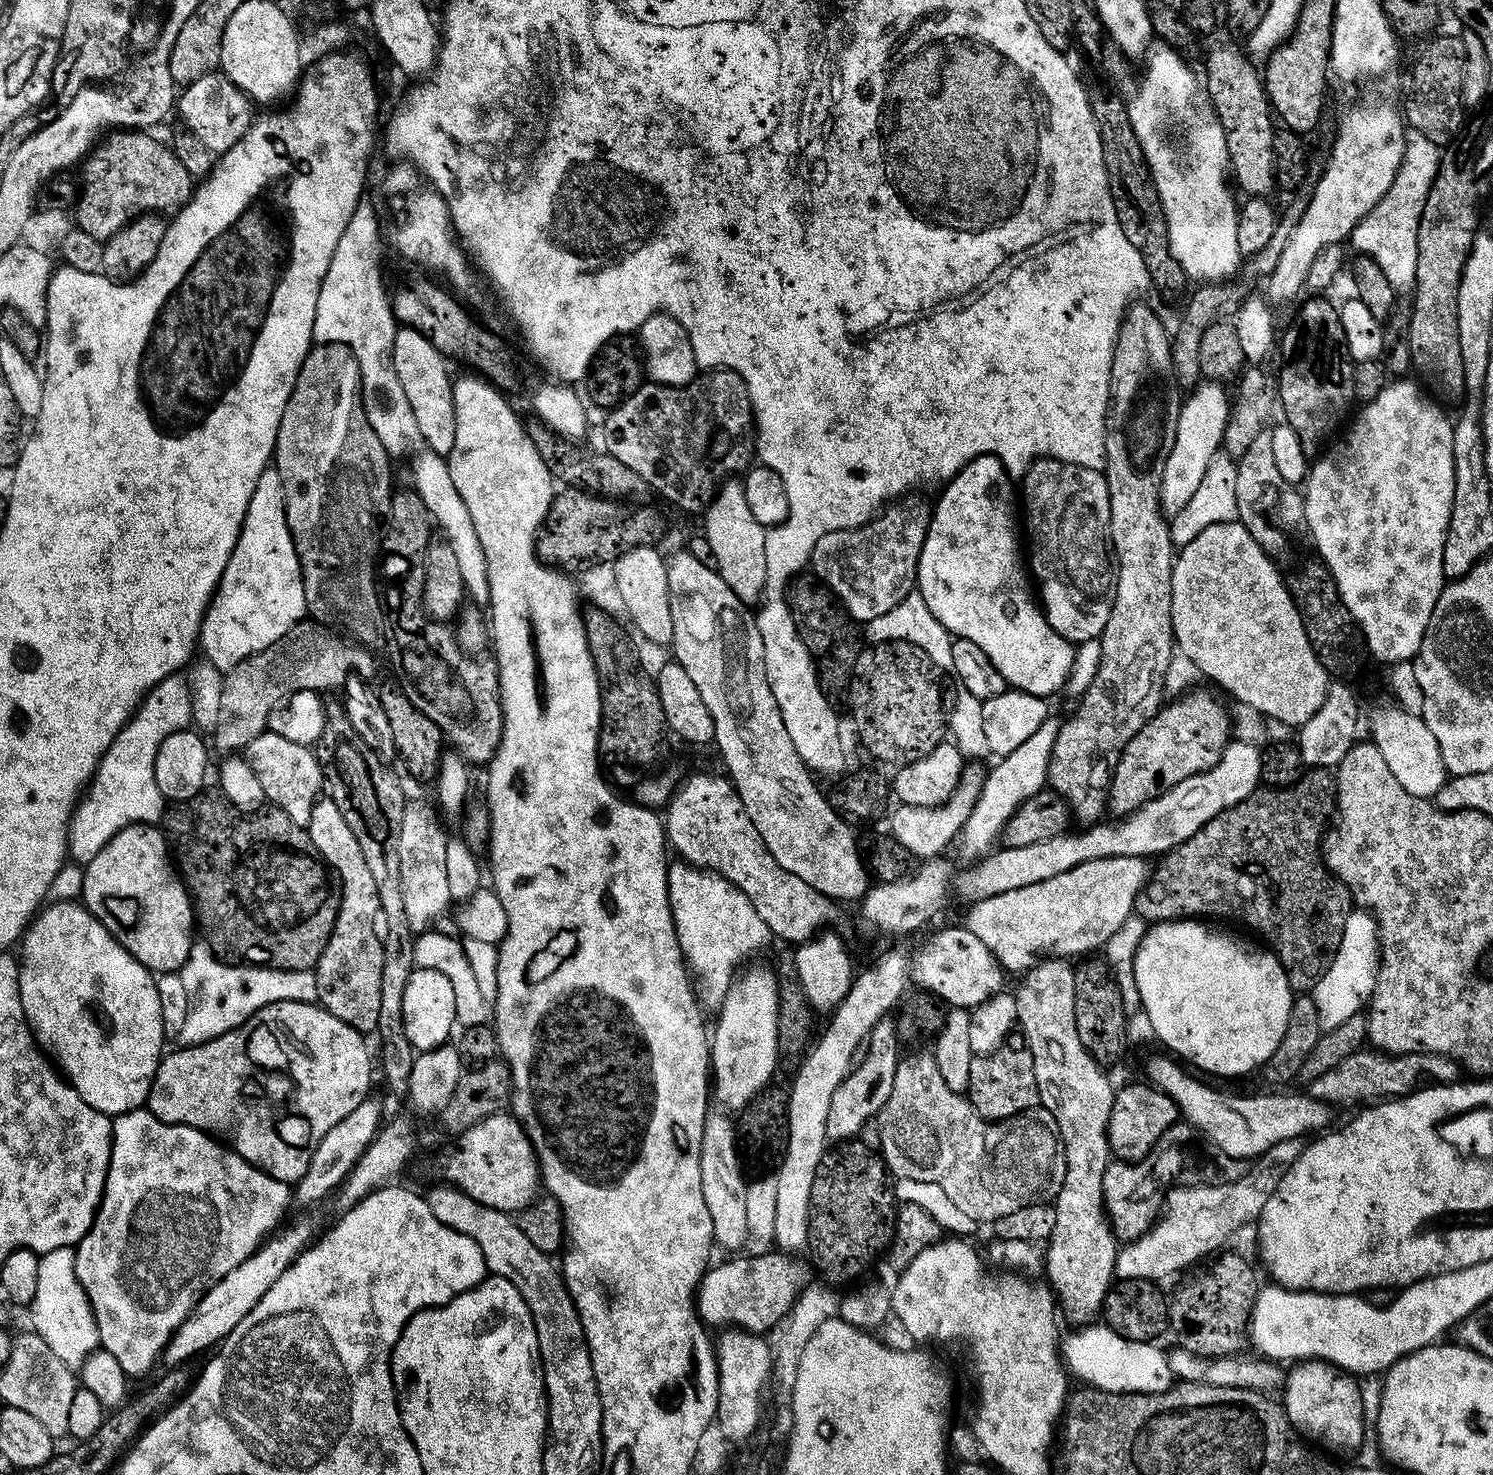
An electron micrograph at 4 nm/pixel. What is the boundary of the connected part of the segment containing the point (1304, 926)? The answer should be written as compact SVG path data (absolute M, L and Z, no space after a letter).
M1313 767L1311 770L1305 771L1297 784L1292 784L1289 788L1270 788L1267 786L1257 787L1256 791L1250 795L1250 804L1244 800L1244 808L1242 810L1234 810L1231 812L1228 808L1222 813L1222 822L1216 824L1216 828L1207 828L1206 832L1202 830L1202 838L1198 838L1192 842L1192 846L1186 846L1186 842L1182 842L1178 846L1174 846L1168 852L1163 853L1159 857L1157 868L1151 869L1148 877L1148 883L1136 896L1135 915L1140 916L1147 922L1152 924L1160 924L1163 920L1186 920L1189 918L1208 918L1204 916L1217 916L1220 920L1237 920L1240 924L1245 924L1252 932L1257 932L1263 943L1267 945L1271 951L1276 953L1280 964L1284 967L1284 972L1288 976L1288 985L1297 993L1311 993L1315 984L1326 974L1327 968L1330 966L1332 959L1338 952L1339 943L1342 942L1342 934L1345 929L1347 916L1354 910L1354 901L1348 888L1342 883L1337 876L1329 872L1324 865L1322 855L1322 841L1326 835L1326 829L1329 827L1330 821L1333 819L1336 811L1336 777L1331 771L1325 770L1323 767Z

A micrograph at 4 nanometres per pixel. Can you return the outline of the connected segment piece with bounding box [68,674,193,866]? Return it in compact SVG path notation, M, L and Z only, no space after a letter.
M183 675L167 676L161 684L155 684L149 690L140 707L132 713L131 720L116 735L114 742L104 752L96 772L92 775L92 783L88 785L81 801L72 814L72 822L68 830L68 856L76 864L86 866L98 853L108 845L110 838L131 824L155 825L166 811L166 801L162 790L158 790L156 777L156 759L158 750L164 747L164 740L175 732L183 732L193 723L192 702L189 692L189 681Z

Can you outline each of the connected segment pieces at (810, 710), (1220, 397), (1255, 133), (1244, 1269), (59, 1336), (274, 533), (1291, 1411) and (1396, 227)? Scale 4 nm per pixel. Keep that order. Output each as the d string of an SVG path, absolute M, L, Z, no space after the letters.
M768 590L761 599L761 606L755 613L756 625L762 634L767 681L778 702L782 722L786 722L786 734L790 734L796 753L813 773L821 772L824 776L832 776L831 778L839 777L845 771L844 748L840 745L840 724L836 721L835 710L824 697L825 689L816 675L814 657L802 642L800 629L794 622L787 601L776 600L772 590Z
M1201 381L1181 403L1174 446L1171 447L1170 457L1166 458L1166 466L1162 470L1160 507L1165 517L1179 517L1187 502L1194 496L1210 462L1221 449L1230 411L1230 398L1227 398L1223 388L1217 381Z
M1224 44L1209 54L1206 91L1212 102L1212 109L1226 134L1228 159L1234 180L1240 183L1241 190L1249 197L1267 197L1268 191L1277 187L1274 154L1277 129L1272 128L1274 113L1264 92L1261 73L1241 49L1240 52Z
M1225 1251L1217 1255L1212 1265L1200 1273L1196 1280L1188 1280L1176 1293L1171 1293L1168 1302L1168 1326L1171 1335L1176 1335L1175 1343L1186 1351L1206 1357L1234 1356L1246 1344L1246 1329L1252 1319L1252 1307L1256 1304L1258 1283L1252 1264L1244 1256L1236 1252Z
M59 1248L40 1256L38 1294L34 1294L30 1311L31 1327L69 1368L79 1369L85 1358L99 1349L98 1326L92 1308L88 1305L88 1295L76 1277L76 1253L73 1249Z
M265 474L258 482L258 486L252 495L252 501L248 507L248 513L244 519L244 525L240 531L238 542L234 546L234 550L230 554L230 562L226 562L226 570L222 574L220 584L216 588L215 594L212 595L212 601L208 604L208 609L204 615L204 621L200 627L200 638L198 648L203 659L214 665L220 672L229 672L234 666L238 666L238 662L242 662L246 658L250 658L254 653L266 650L271 644L277 644L282 637L287 636L297 624L301 623L306 616L306 598L304 597L304 570L300 566L300 555L296 553L296 542L288 529L286 522L286 514L284 513L284 491L282 490L282 479L275 474Z
M1302 1360L1293 1368L1296 1369L1287 1373L1282 1385L1282 1403L1289 1425L1317 1440L1321 1449L1329 1448L1324 1449L1329 1453L1358 1451L1364 1440L1364 1400L1356 1385L1357 1377L1322 1360Z
M1411 135L1400 159L1400 169L1387 196L1368 212L1355 225L1350 237L1356 251L1376 263L1385 274L1393 288L1411 289L1416 282L1416 263L1418 262L1418 222L1422 218L1422 206L1426 206L1426 194L1436 172L1440 169L1441 149L1422 135Z

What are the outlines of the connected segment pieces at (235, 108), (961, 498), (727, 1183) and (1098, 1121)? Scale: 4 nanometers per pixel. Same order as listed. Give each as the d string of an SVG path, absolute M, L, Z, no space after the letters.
M218 70L187 85L177 99L176 108L186 122L185 127L212 154L223 154L232 149L245 136L256 114L248 95Z
M975 456L968 461L959 472L955 473L947 481L948 484L944 488L944 493L940 496L936 508L931 513L928 521L928 533L924 539L924 545L920 551L920 565L916 567L916 582L920 596L926 602L926 606L930 610L930 614L934 614L934 618L948 631L953 637L969 640L974 642L974 646L979 648L990 658L990 662L994 662L994 666L1002 674L1002 678L1006 678L1006 682L1013 688L1022 692L1029 692L1031 696L1051 697L1051 692L1056 692L1068 680L1068 675L1072 672L1072 648L1068 645L1069 637L1067 635L1056 632L1048 625L1048 618L1044 615L1041 605L1037 603L1028 593L1028 584L1030 588L1030 580L1026 575L1026 568L1020 565L1020 552L1022 556L1022 544L1016 541L1016 524L1018 528L1018 520L1012 517L1012 484L1007 472L1005 472L1002 462L997 456Z
M709 1115L704 1122L700 1165L702 1166L702 1198L706 1198L706 1210L712 1223L712 1238L724 1248L740 1248L750 1239L746 1222L746 1194L749 1181L744 1180L740 1169L742 1152L738 1147L738 1132L734 1120L728 1116Z
M1040 962L1028 969L1018 991L1018 1028L1034 1058L1034 1074L1040 1095L1040 1104L1058 1122L1060 1139L1066 1158L1066 1182L1056 1196L1054 1207L1056 1221L1054 1230L1046 1242L1047 1250L1042 1256L1043 1271L1048 1271L1047 1283L1058 1299L1059 1307L1073 1320L1073 1325L1084 1326L1101 1315L1104 1299L1114 1283L1115 1260L1118 1251L1116 1233L1108 1222L1104 1210L1102 1178L1110 1161L1108 1147L1108 1123L1112 1113L1114 1087L1108 1081L1103 1067L1082 1046L1074 1022L1074 974L1075 967L1068 962Z

